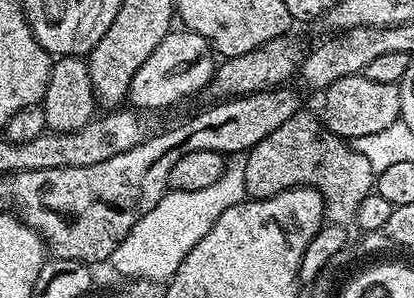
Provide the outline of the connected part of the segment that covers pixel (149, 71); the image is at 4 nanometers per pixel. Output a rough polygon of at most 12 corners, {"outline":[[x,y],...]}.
{"outline":[[172,31],[137,67],[127,101],[167,109],[216,68],[204,37]]}

